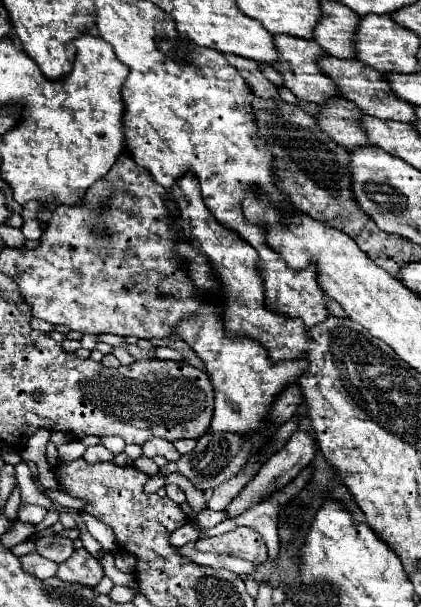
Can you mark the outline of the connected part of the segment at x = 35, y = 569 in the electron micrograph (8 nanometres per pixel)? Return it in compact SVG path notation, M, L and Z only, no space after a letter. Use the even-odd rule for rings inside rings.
M36 551L30 555L22 555L20 557L20 565L24 571L28 571L30 575L34 575L36 579L48 579L56 575L58 565L54 561L48 561L44 557L40 557Z

